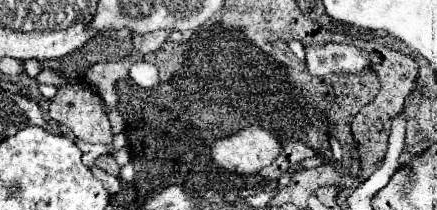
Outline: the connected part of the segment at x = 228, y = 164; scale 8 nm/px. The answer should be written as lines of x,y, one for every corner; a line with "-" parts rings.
249,126
217,140
211,146
211,160
225,172
253,174
269,166
281,152
279,140
259,126

